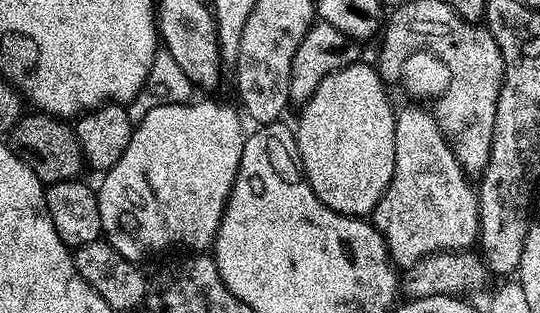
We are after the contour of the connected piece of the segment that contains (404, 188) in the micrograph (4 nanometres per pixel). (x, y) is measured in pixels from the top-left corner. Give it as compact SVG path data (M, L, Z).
M427 106L404 107L396 111L394 129L394 173L387 189L382 193L378 205L372 211L370 222L378 229L388 247L393 264L407 269L419 259L434 255L438 251L463 252L477 242L480 233L480 197L469 176L464 174L462 165L454 157L452 146L438 125L435 114Z

